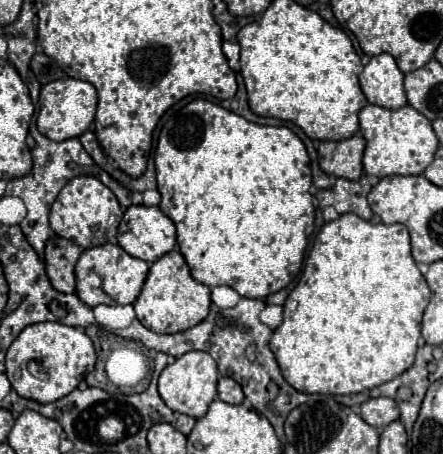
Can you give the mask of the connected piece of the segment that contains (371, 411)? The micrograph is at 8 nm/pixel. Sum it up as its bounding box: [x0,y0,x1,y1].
[360,397,400,429]

